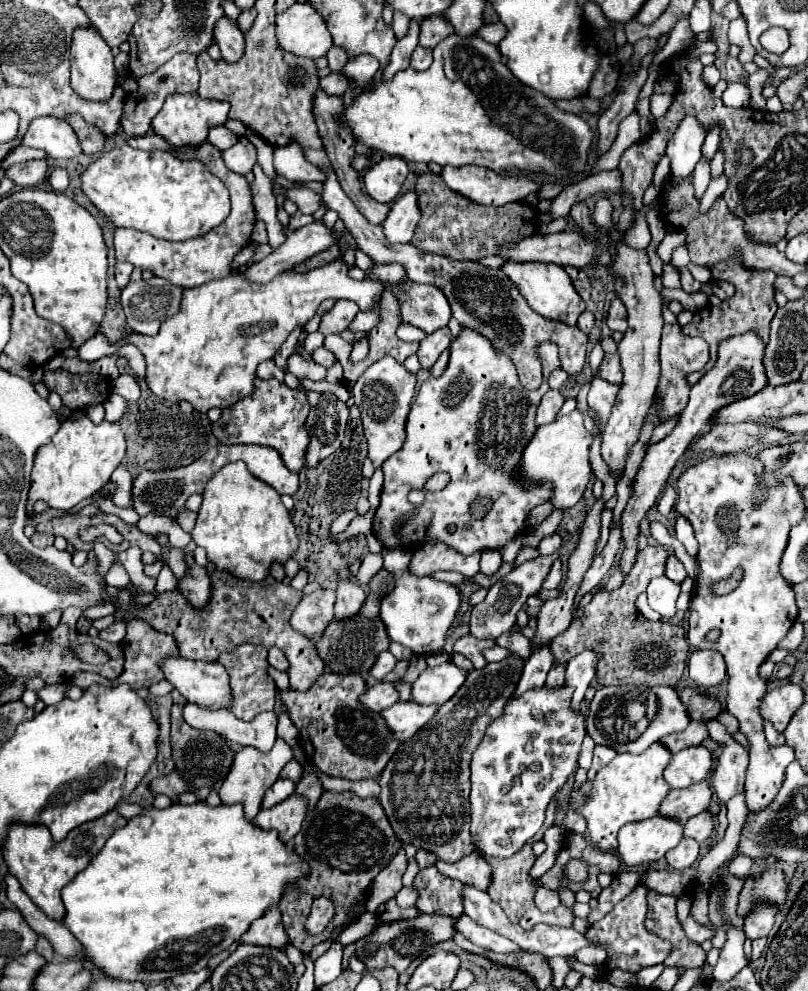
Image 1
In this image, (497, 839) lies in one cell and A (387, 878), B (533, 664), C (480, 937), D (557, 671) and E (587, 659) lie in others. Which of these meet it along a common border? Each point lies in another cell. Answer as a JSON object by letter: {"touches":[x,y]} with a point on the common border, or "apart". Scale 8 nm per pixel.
{"A":"apart","B":{"touches":[525,691]},"C":"apart","D":{"touches":[551,689]},"E":{"touches":[570,698]}}

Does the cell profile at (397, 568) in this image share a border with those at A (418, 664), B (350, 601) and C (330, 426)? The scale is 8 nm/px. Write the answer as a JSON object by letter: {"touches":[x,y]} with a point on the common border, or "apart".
{"A":{"touches":[419,655]},"B":"apart","C":"apart"}

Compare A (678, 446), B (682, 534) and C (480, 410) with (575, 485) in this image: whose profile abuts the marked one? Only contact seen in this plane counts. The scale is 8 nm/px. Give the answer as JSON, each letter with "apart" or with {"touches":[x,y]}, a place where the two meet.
{"A":"apart","B":"apart","C":{"touches":[521,473]}}

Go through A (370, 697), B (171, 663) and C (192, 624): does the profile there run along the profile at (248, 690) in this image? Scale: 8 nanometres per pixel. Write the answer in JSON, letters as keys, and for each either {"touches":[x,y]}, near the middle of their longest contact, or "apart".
{"A":"apart","B":{"touches":[228,682]},"C":{"touches":[242,643]}}

